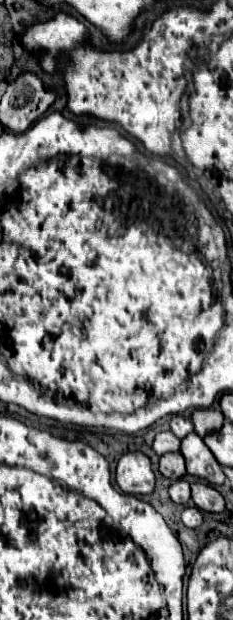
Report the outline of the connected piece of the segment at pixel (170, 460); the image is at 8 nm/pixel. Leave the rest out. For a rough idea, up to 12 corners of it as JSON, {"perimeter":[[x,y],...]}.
{"perimeter":[[165,453],[159,471],[167,479],[185,477],[181,453]]}

